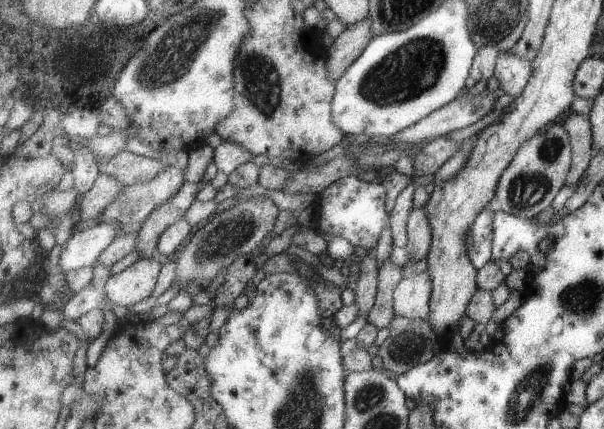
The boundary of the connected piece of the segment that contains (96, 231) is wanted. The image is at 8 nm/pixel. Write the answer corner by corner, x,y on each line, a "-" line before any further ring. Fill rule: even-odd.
117,223
96,224
91,229
76,232
62,247
58,260
59,269
64,274
69,270
94,266
99,256
115,241
119,233

